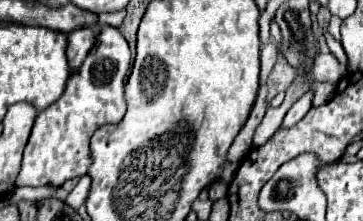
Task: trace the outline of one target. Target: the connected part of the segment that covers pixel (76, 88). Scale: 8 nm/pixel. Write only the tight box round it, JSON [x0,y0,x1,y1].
[16,26,130,186]

